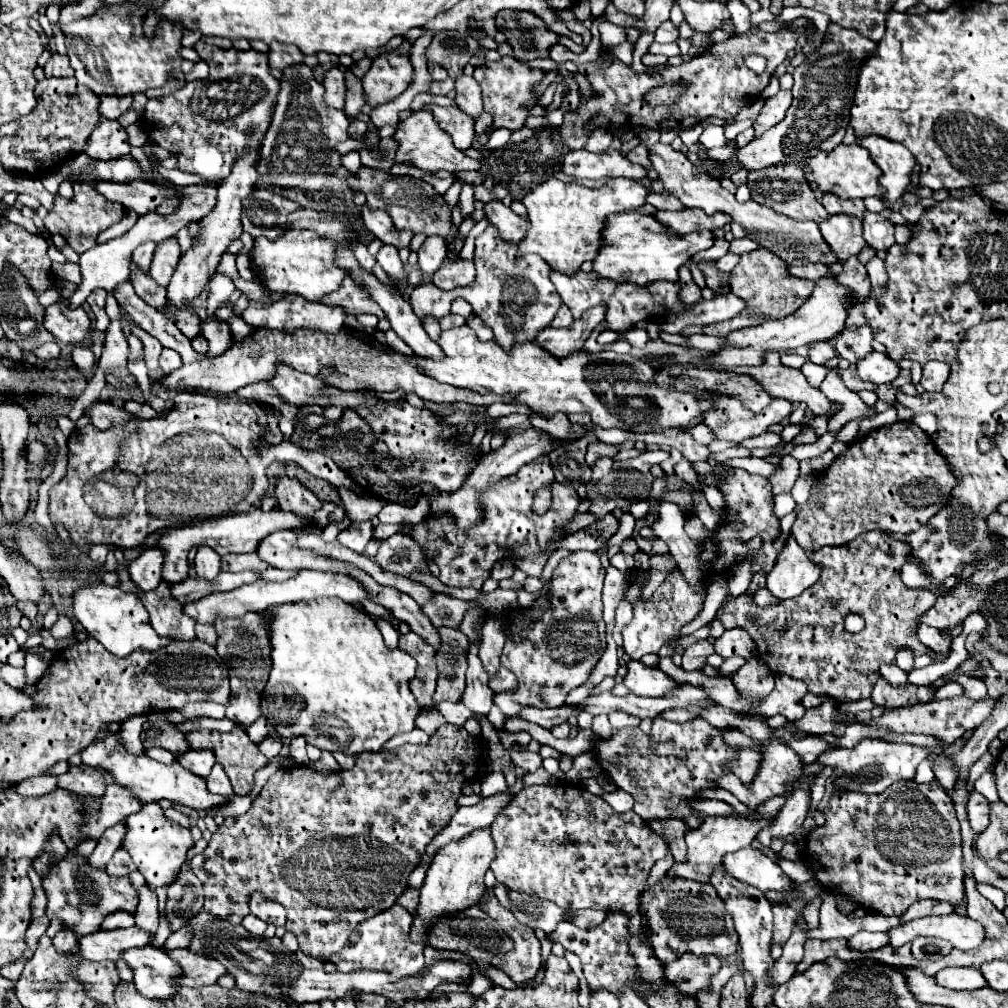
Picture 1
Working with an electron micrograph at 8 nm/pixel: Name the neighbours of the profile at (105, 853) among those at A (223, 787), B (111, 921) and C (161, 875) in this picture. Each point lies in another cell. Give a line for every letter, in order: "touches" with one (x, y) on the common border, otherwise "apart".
A: apart
B: apart
C: touches (125, 834)

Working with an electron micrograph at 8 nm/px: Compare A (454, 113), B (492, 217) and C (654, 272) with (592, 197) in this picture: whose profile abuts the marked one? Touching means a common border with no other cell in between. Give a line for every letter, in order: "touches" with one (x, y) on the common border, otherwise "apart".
A: apart
B: touches (526, 231)
C: touches (604, 228)

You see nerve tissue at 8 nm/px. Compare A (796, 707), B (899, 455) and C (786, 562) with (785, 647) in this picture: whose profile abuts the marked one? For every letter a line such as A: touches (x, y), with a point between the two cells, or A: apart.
A: touches (795, 678)
B: touches (850, 541)
C: touches (811, 585)

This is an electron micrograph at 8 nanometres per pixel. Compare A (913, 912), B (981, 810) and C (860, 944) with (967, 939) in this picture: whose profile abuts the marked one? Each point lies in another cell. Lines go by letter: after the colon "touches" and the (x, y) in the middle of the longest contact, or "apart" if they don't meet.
A: touches (926, 916)
B: apart
C: touches (889, 938)

